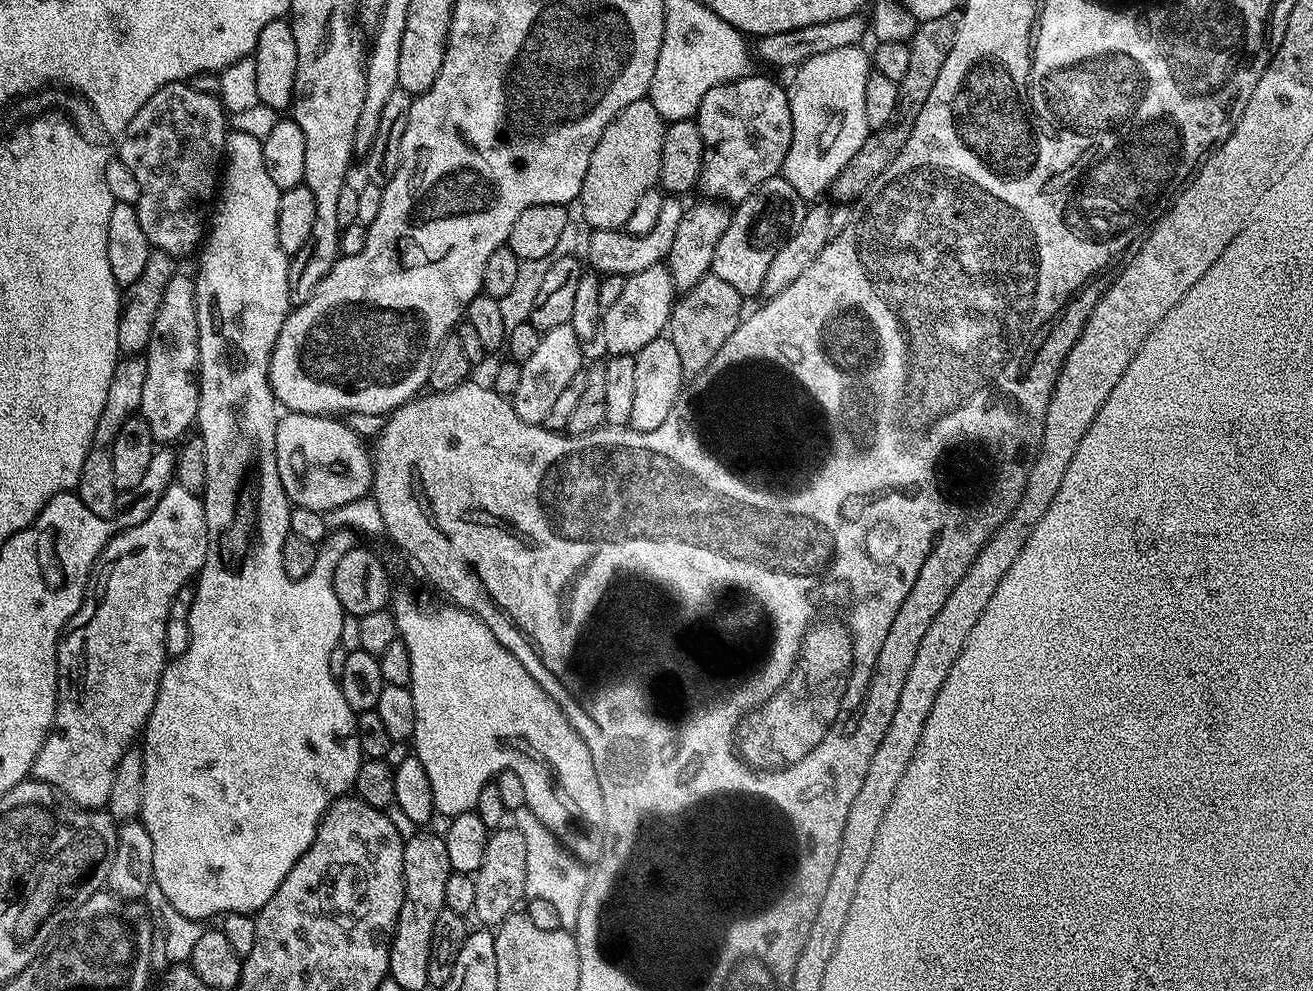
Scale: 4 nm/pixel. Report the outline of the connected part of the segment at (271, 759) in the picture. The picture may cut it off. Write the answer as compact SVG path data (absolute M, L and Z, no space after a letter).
M232 130L225 135L224 156L226 157L226 163L222 168L222 183L219 185L218 195L214 200L214 211L210 216L210 227L207 229L206 239L203 241L202 247L198 252L198 257L200 256L200 269L194 272L194 283L196 286L198 346L200 347L200 405L198 406L198 414L196 415L196 424L198 425L198 432L202 438L202 442L206 446L206 486L202 493L202 499L204 501L206 522L208 523L208 549L206 550L204 564L200 568L200 575L195 577L194 580L196 593L194 594L194 602L190 606L190 622L188 623L190 626L190 642L181 656L169 659L167 663L165 663L164 673L160 679L158 694L154 702L154 710L148 716L148 723L144 725L142 733L142 741L144 740L144 744L142 743L142 751L144 753L144 793L142 794L142 810L140 811L138 820L143 823L146 830L149 831L150 841L153 843L152 879L155 884L160 887L162 894L166 894L166 898L170 898L170 906L174 906L174 910L178 910L178 914L186 914L186 918L194 918L201 922L208 922L211 916L216 916L215 918L223 917L229 912L247 912L249 914L255 914L260 911L262 906L266 906L266 902L270 902L274 890L278 890L278 886L282 886L282 882L290 874L294 862L298 862L298 858L302 858L302 854L306 854L306 850L311 844L317 843L320 822L323 820L325 812L331 808L334 800L340 799L341 796L345 795L345 793L353 787L356 775L362 763L358 734L354 730L354 713L351 706L346 702L346 698L342 698L339 679L336 679L334 674L330 672L330 654L333 653L334 647L340 646L340 631L342 630L343 620L346 615L344 607L336 601L336 595L333 589L324 592L326 586L332 586L332 584L324 584L324 576L306 574L306 578L291 580L286 574L284 563L282 562L284 544L287 542L290 535L290 514L292 513L292 508L290 507L290 501L286 490L282 486L282 478L278 474L278 458L276 457L278 405L276 403L276 395L272 393L272 387L268 381L268 371L270 370L272 348L276 345L278 334L282 330L282 326L286 322L290 311L288 302L288 262L290 258L278 246L278 202L280 201L281 189L274 188L270 182L270 174L264 172L264 163L262 162L263 145L263 139L258 139L253 134Z

